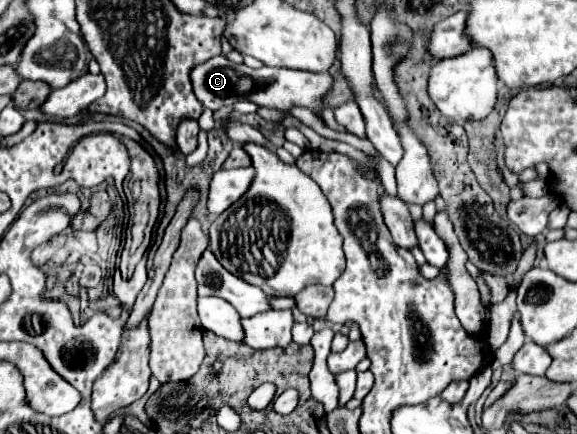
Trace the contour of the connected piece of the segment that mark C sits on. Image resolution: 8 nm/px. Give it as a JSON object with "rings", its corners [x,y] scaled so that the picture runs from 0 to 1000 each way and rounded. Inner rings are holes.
{"rings":[[[380,127],[348,150],[338,150],[331,164],[331,191],[338,224],[366,256],[376,256],[390,242],[404,242],[425,224],[442,233],[449,247],[501,251],[504,242],[522,242],[553,256],[556,224],[574,205],[577,182],[570,177],[570,168],[532,168],[494,154],[432,159],[428,150],[411,150],[397,141],[390,127]]]}

